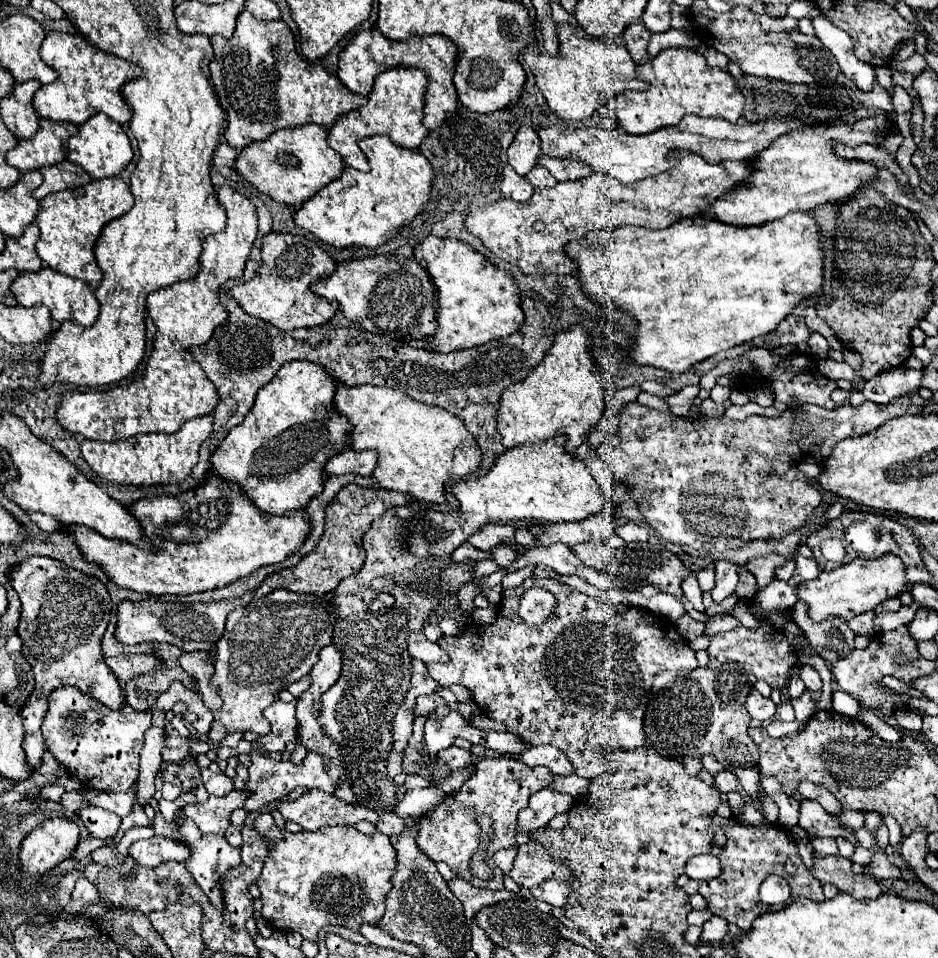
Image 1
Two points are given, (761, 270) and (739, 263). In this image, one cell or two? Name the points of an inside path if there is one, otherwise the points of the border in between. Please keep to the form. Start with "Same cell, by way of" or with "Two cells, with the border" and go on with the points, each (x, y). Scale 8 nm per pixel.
Same cell, by way of (749, 270)

